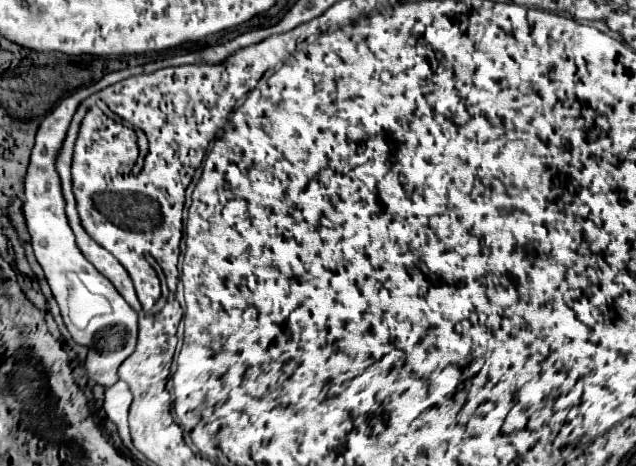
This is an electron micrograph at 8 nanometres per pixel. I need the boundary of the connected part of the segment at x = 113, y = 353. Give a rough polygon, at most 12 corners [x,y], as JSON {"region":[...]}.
{"region":[[187,65],[107,73],[41,121],[21,207],[35,257],[87,375],[117,383],[137,313],[75,245],[55,155],[73,109],[115,81]]}

